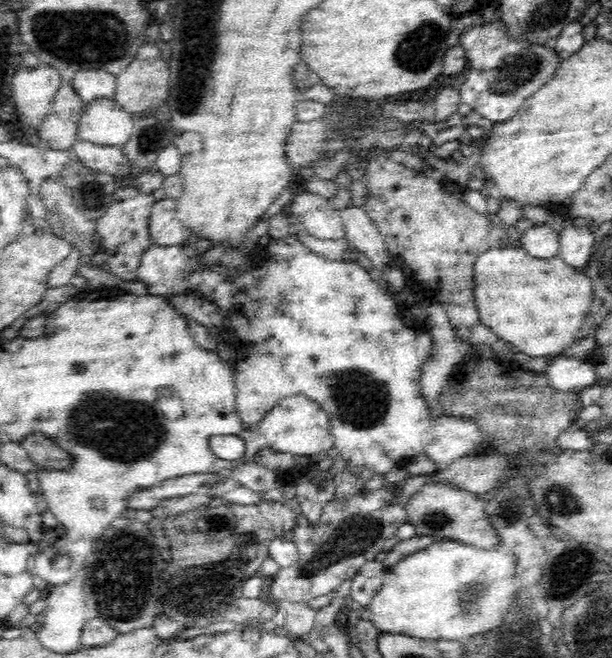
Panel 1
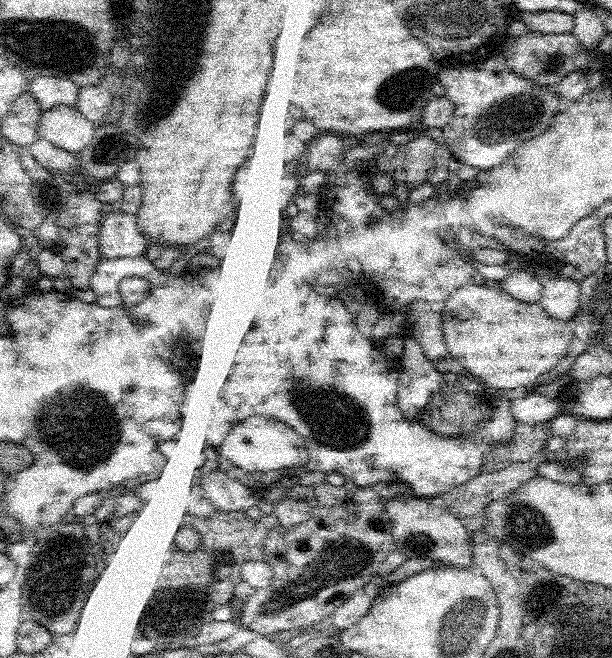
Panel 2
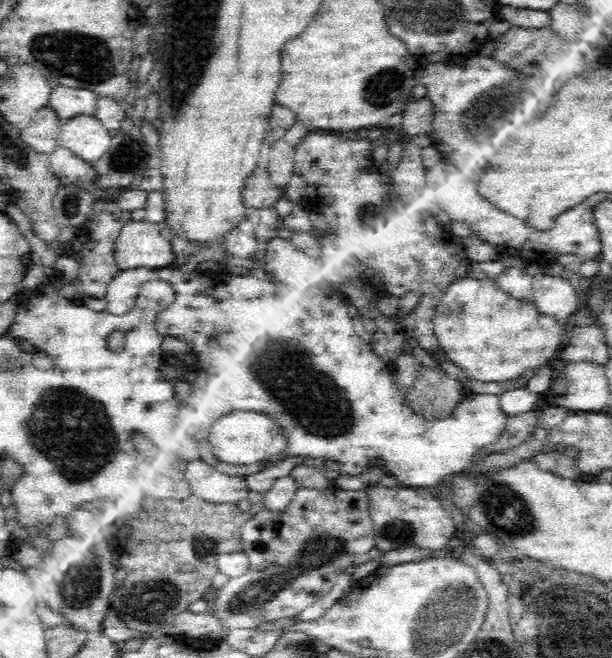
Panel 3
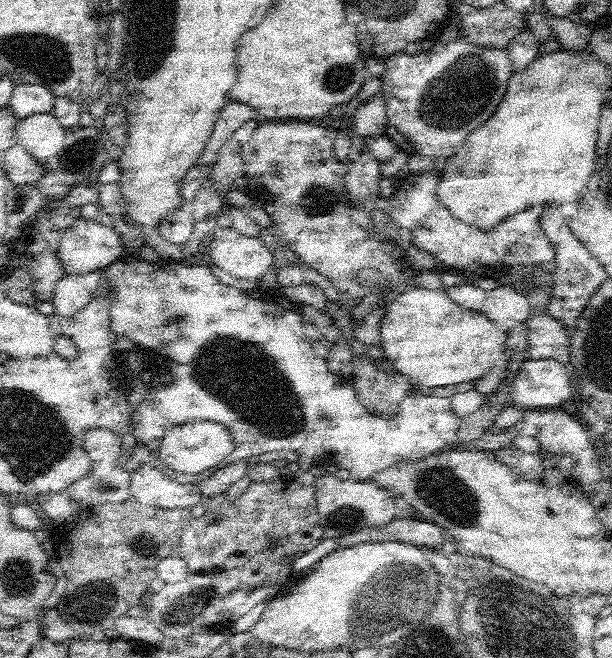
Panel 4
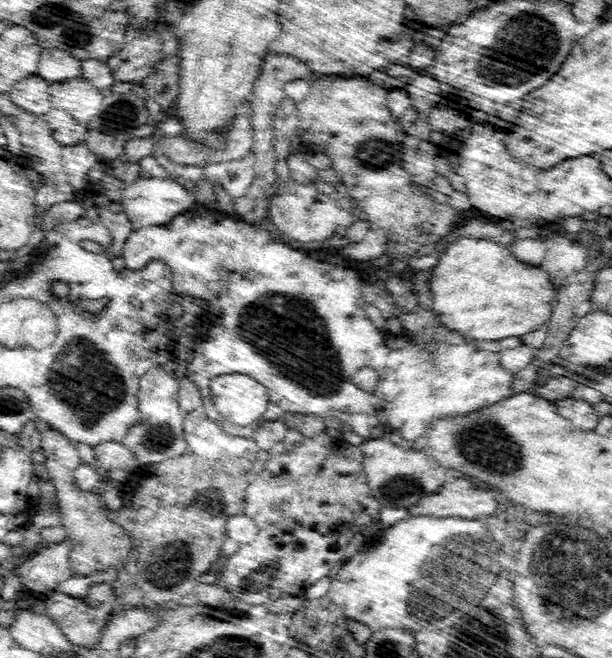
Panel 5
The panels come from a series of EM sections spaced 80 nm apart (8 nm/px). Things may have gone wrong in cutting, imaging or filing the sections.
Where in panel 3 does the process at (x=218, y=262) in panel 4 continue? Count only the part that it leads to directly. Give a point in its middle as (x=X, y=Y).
(x=296, y=270)

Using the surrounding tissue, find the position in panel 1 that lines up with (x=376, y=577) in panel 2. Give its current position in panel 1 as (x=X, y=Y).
(x=385, y=552)

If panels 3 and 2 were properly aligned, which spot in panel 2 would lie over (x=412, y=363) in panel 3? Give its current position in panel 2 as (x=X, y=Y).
(x=421, y=369)

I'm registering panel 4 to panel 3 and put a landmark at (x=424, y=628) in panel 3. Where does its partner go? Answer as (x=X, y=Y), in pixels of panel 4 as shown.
(x=367, y=605)

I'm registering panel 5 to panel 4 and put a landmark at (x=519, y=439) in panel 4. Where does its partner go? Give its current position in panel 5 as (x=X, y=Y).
(x=568, y=392)

